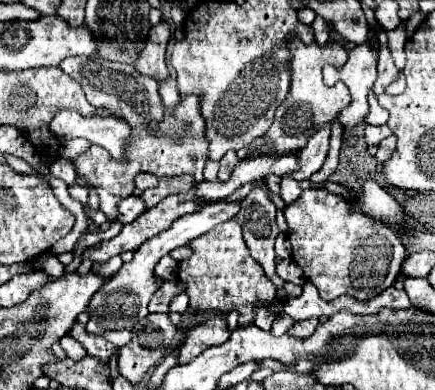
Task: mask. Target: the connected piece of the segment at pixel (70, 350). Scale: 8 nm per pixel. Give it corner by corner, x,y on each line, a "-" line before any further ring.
65,335
61,339
61,347
65,349
65,353
67,353
69,359
83,359
83,355
87,355
85,347
79,341
75,341
73,337
69,337
69,335

